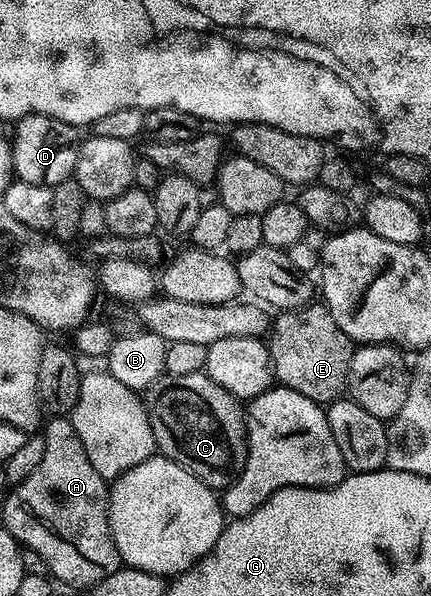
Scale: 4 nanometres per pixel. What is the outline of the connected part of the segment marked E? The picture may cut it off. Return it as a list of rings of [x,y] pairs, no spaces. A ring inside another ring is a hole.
[[[312,301],[306,307],[278,312],[269,327],[269,346],[271,370],[278,386],[293,389],[320,405],[330,405],[346,392],[349,361],[356,344],[341,333],[341,325],[333,321],[322,302]]]

